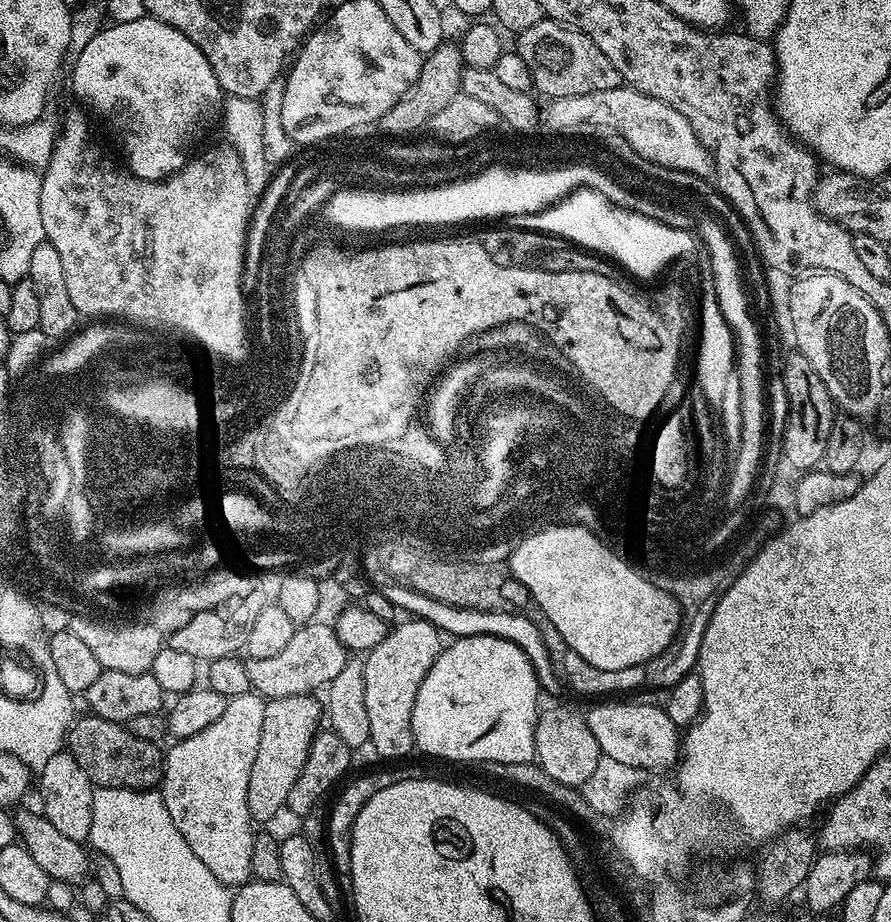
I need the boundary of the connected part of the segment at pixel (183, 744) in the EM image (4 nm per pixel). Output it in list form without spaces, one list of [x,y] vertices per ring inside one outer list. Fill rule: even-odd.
[[[251,690],[246,694],[233,696],[229,699],[225,712],[212,725],[206,726],[206,730],[194,734],[194,738],[175,741],[171,745],[173,748],[164,752],[164,773],[158,785],[160,798],[164,801],[166,810],[170,810],[170,818],[174,822],[174,826],[178,826],[178,834],[182,834],[182,838],[186,838],[186,846],[190,846],[190,850],[194,850],[195,856],[202,861],[202,866],[210,869],[210,874],[214,874],[214,878],[218,878],[218,882],[229,886],[249,883],[252,876],[250,870],[250,846],[254,835],[254,821],[246,806],[246,786],[250,782],[250,766],[254,766],[254,757],[258,754],[258,738],[262,738],[262,714],[264,713],[265,703],[264,697]]]

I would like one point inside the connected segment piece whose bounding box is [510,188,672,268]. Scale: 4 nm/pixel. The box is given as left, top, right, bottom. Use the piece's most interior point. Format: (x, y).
(584, 217)

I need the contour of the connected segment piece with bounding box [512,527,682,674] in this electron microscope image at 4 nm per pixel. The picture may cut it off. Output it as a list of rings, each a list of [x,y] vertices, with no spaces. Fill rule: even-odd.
[[[555,527],[553,532],[538,534],[535,541],[524,544],[520,553],[512,559],[512,565],[520,579],[536,591],[536,601],[544,604],[552,616],[550,622],[554,622],[557,637],[568,643],[567,651],[581,656],[590,666],[624,674],[627,668],[639,669],[656,655],[661,655],[677,639],[682,613],[675,597],[665,589],[646,582],[645,578],[632,576],[623,564],[602,554],[588,532]]]

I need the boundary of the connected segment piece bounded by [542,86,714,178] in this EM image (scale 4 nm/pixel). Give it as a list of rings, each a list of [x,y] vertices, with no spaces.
[[[621,86],[614,90],[594,90],[594,94],[570,94],[570,98],[549,99],[545,104],[542,108],[545,129],[577,132],[607,124],[609,128],[624,131],[628,140],[655,164],[688,172],[693,178],[713,175],[712,155],[698,142],[690,122],[674,106],[666,106],[666,102],[650,98],[650,94],[642,94],[636,88]]]

